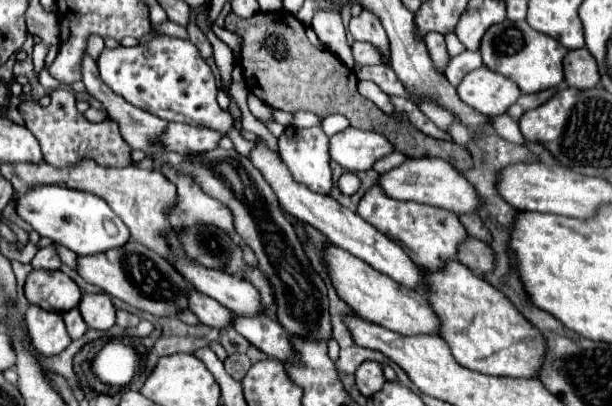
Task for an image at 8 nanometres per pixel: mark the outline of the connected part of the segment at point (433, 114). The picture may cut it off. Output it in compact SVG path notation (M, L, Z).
M419 101L417 105L419 105L419 109L421 109L443 133L449 133L449 125L453 123L453 115L451 115L449 111L439 109L439 107L433 105L431 101Z

